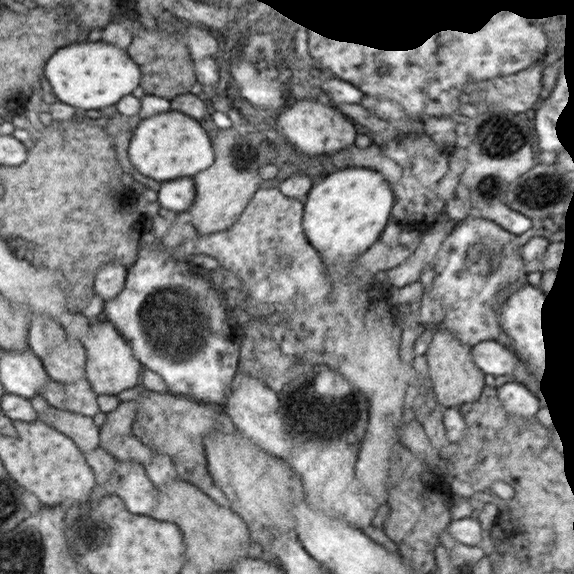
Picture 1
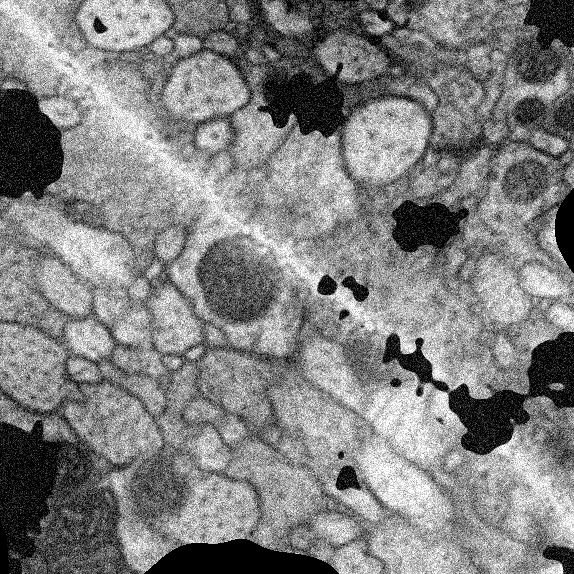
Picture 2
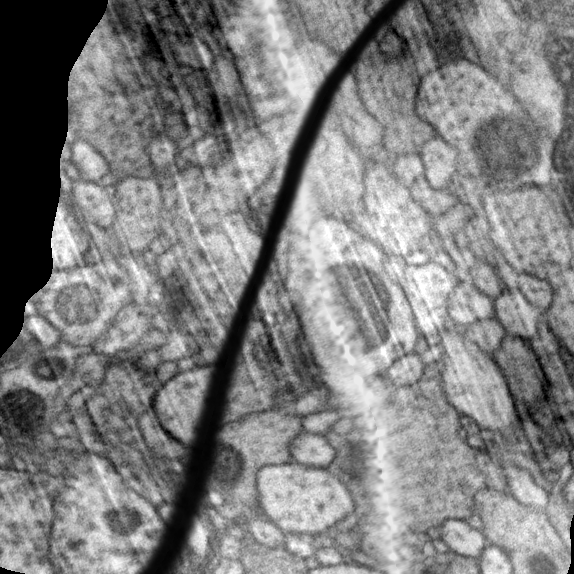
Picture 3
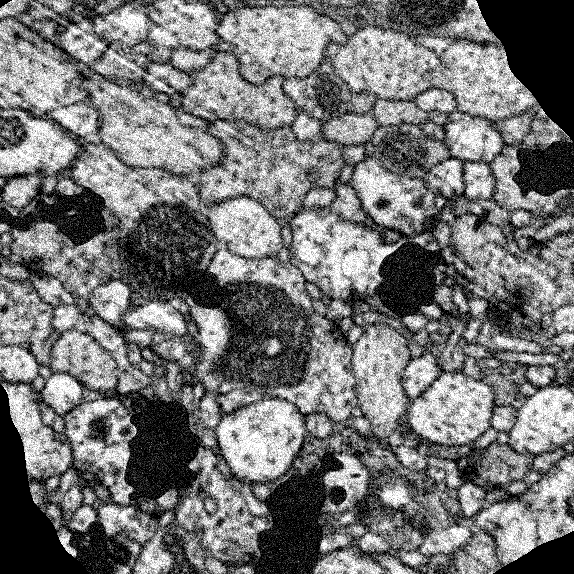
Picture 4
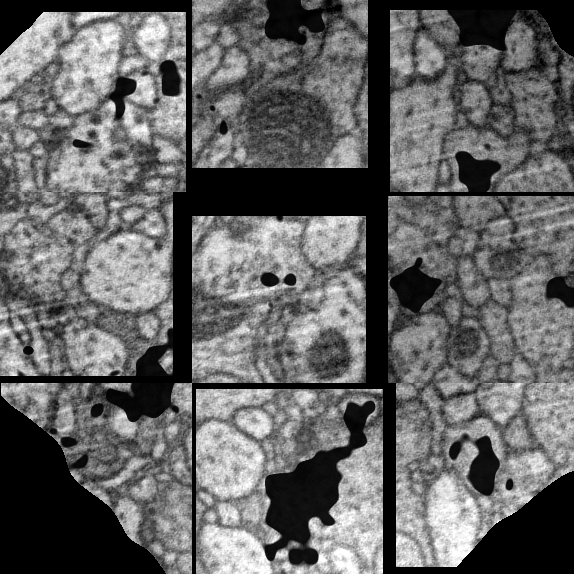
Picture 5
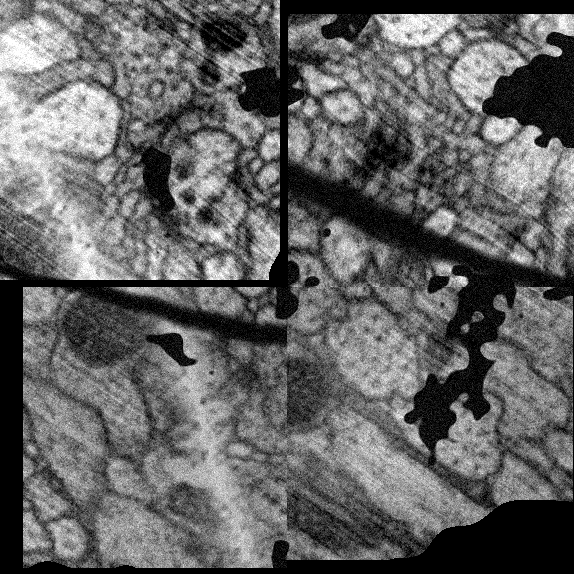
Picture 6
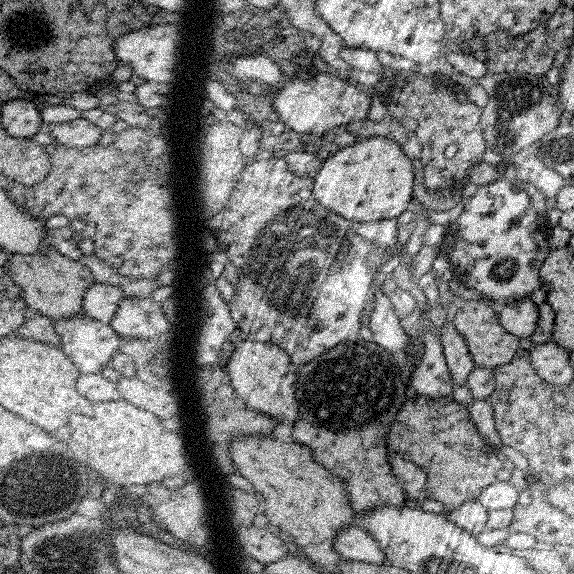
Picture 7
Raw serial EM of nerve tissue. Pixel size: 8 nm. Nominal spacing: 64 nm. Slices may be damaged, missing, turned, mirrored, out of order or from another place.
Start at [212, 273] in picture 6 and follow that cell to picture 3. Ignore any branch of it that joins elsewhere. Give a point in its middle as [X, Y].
[93, 204]

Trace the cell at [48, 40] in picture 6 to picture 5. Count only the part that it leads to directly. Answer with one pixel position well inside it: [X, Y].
[98, 356]

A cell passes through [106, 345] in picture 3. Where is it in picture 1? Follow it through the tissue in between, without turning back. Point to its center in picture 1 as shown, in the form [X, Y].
[407, 273]

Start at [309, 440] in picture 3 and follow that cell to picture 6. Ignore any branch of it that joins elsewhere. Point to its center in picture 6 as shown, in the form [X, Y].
[499, 128]

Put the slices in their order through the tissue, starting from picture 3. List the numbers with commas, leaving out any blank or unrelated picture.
3, 2, 1, 5, 7, 4, 6

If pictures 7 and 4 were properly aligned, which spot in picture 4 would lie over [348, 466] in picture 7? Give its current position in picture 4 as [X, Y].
[134, 184]

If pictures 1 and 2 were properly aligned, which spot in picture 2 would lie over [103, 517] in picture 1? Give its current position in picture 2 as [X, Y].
[174, 476]

